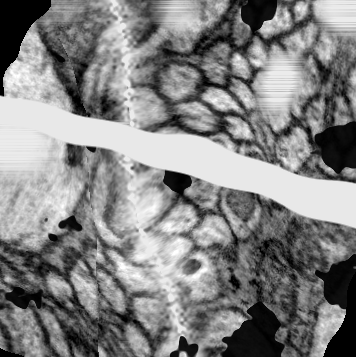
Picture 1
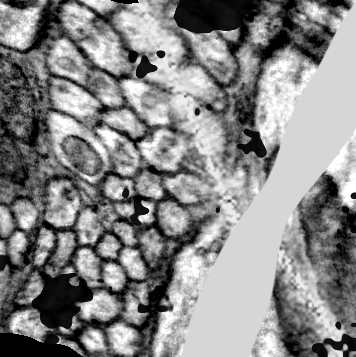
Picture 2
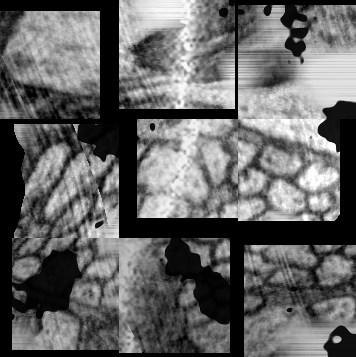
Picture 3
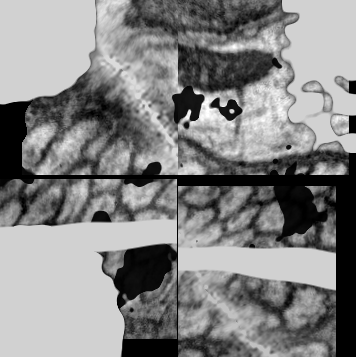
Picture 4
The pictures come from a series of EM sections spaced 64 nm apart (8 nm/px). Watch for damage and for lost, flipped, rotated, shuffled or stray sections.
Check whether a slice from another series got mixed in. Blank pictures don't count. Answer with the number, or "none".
none

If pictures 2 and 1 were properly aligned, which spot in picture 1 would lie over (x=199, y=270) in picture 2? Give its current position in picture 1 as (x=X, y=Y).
(x=173, y=36)

